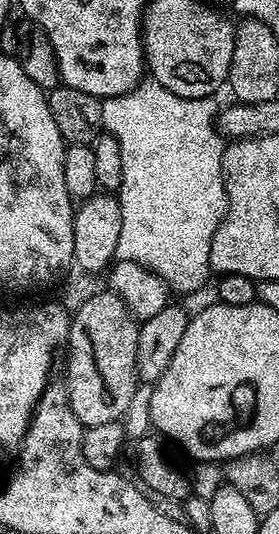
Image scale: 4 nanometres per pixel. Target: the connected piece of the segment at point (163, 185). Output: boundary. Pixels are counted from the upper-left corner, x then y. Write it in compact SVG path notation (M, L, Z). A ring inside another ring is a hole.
M151 79L141 80L140 84L129 93L123 93L117 97L105 97L102 100L102 119L104 120L103 132L111 133L114 139L118 139L118 147L122 151L122 183L118 190L120 206L122 207L122 235L118 235L118 247L116 257L122 261L133 261L139 265L145 265L150 271L154 271L164 282L169 290L176 293L196 293L210 278L210 243L214 239L214 231L218 231L220 222L224 220L228 212L228 200L226 199L226 187L222 179L222 155L226 144L225 138L216 127L215 119L218 105L215 105L212 97L183 97L174 95L162 83Z

